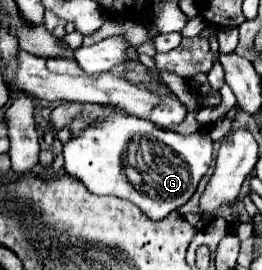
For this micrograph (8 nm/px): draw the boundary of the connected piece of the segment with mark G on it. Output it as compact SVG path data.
M111 113L105 119L95 119L93 123L89 123L89 127L81 131L81 135L71 137L63 145L65 171L69 175L75 175L79 181L83 181L85 187L95 195L113 195L135 203L153 221L167 217L171 211L179 209L191 199L209 163L212 163L212 156L213 141L205 129L193 135L179 135L159 129L147 119L131 117L125 113Z

